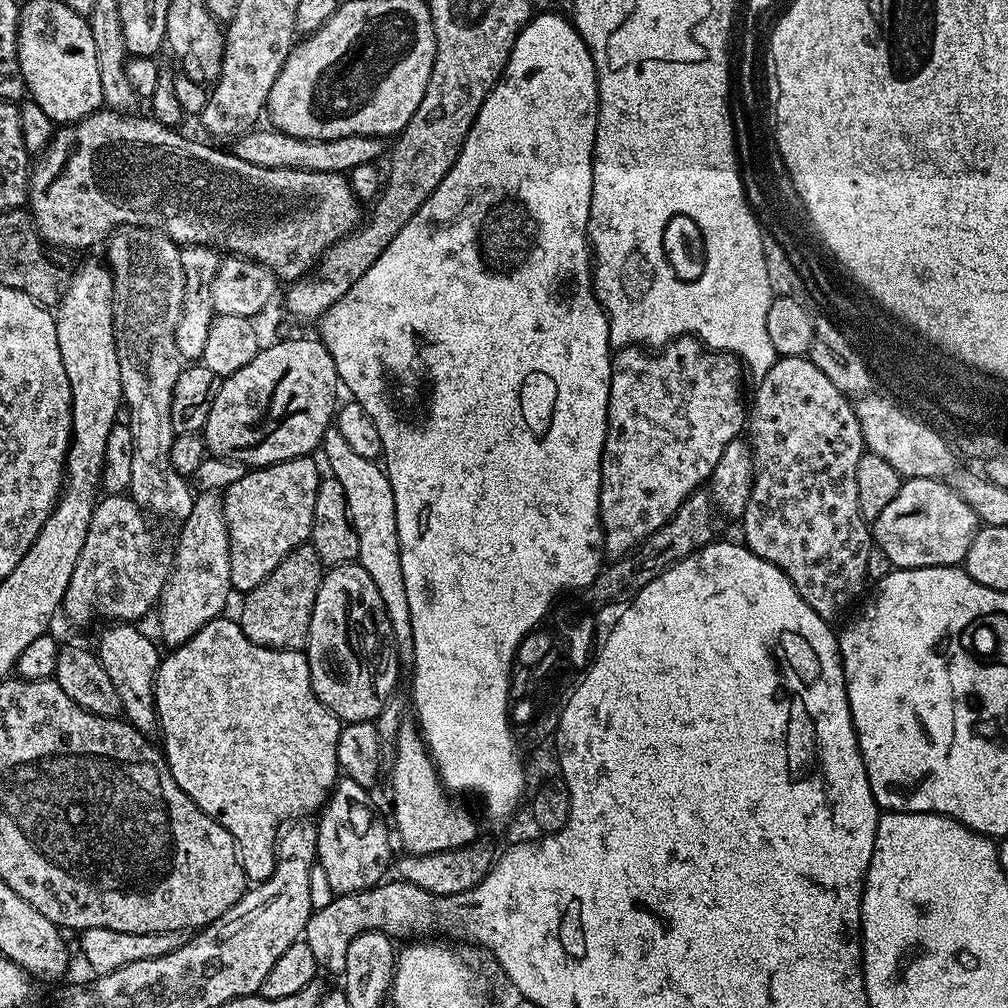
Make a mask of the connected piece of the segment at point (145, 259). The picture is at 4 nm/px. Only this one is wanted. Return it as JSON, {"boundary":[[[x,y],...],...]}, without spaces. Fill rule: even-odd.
{"boundary":[[[117,228],[108,237],[106,247],[106,263],[114,286],[112,313],[118,370],[122,374],[123,403],[130,412],[128,429],[134,438],[128,492],[145,513],[183,522],[192,509],[194,488],[174,470],[174,462],[170,462],[174,435],[170,402],[174,398],[174,382],[178,382],[182,370],[176,341],[184,301],[180,248],[170,237],[153,228]]]}

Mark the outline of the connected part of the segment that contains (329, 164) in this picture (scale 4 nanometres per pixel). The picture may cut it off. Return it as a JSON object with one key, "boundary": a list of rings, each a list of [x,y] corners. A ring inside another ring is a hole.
{"boundary":[[[253,130],[235,137],[234,154],[242,158],[242,162],[250,162],[254,166],[267,168],[301,168],[307,172],[338,172],[347,174],[354,166],[376,164],[379,156],[386,152],[386,144],[379,136],[347,136],[333,140],[303,140],[294,138],[285,132]]]}

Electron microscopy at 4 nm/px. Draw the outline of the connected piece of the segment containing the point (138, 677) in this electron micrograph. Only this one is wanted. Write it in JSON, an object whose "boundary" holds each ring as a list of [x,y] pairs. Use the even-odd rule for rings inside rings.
{"boundary":[[[112,622],[108,629],[100,636],[98,655],[100,665],[110,674],[110,682],[121,699],[121,713],[132,727],[145,734],[157,731],[156,699],[154,686],[156,685],[156,671],[162,659],[162,652],[156,649],[157,641],[139,632],[137,625],[132,622]]]}

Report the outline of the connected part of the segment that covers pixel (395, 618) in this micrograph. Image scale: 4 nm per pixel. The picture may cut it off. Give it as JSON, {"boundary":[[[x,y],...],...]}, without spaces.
{"boundary":[[[333,426],[328,428],[324,434],[324,442],[322,445],[322,453],[328,459],[328,468],[330,471],[331,479],[342,482],[342,490],[346,494],[346,506],[348,507],[348,520],[352,523],[352,529],[354,534],[358,534],[358,554],[360,555],[359,564],[365,568],[366,572],[370,574],[371,581],[377,586],[378,592],[382,596],[382,601],[385,602],[386,614],[389,616],[390,626],[393,628],[393,634],[395,636],[395,644],[398,649],[399,663],[404,666],[411,665],[412,662],[412,627],[410,626],[410,605],[406,603],[406,582],[402,578],[402,558],[400,557],[400,547],[398,546],[398,518],[396,517],[396,511],[394,510],[394,490],[390,486],[388,481],[387,471],[376,460],[367,460],[362,458],[362,454],[357,454],[350,445],[346,443],[346,438],[342,438],[342,434],[338,429]]]}

